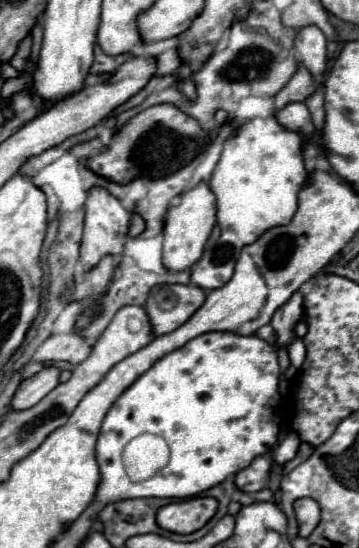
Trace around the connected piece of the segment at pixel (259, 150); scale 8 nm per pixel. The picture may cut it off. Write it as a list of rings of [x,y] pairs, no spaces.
[[[274,116],[250,120],[236,136],[226,140],[208,182],[216,196],[216,220],[222,234],[216,240],[216,246],[208,246],[200,262],[192,266],[190,282],[202,290],[224,286],[234,274],[234,264],[242,246],[254,242],[268,228],[290,222],[296,210],[298,190],[304,186],[306,176],[308,172],[302,162],[298,132],[280,126]]]

